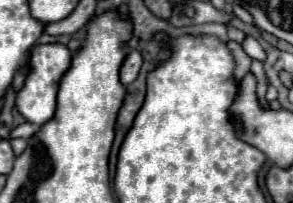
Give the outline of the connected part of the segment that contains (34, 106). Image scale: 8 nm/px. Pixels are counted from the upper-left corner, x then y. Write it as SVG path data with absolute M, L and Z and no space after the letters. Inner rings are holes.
M48 43L48 45L36 45L30 53L30 71L26 75L24 87L16 95L16 107L24 115L26 121L34 125L44 125L54 117L56 111L56 93L62 75L70 69L72 53L62 43Z

